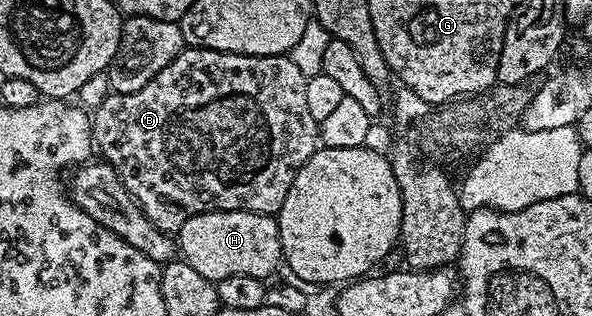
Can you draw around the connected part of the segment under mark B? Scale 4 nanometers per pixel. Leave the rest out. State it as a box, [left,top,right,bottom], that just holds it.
[92,47,319,234]

